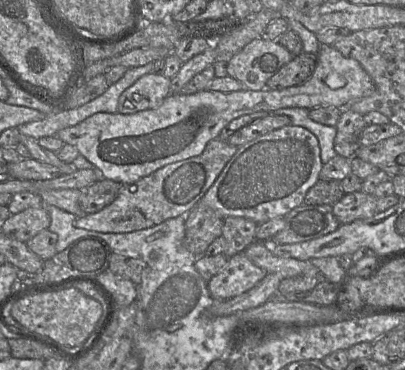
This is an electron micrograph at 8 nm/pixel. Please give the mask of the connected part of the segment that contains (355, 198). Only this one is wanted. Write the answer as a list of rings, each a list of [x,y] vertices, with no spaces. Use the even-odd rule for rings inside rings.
[[[364,191],[344,194],[332,206],[334,216],[340,224],[349,224],[356,220],[371,218],[378,213],[376,199],[373,194]]]

